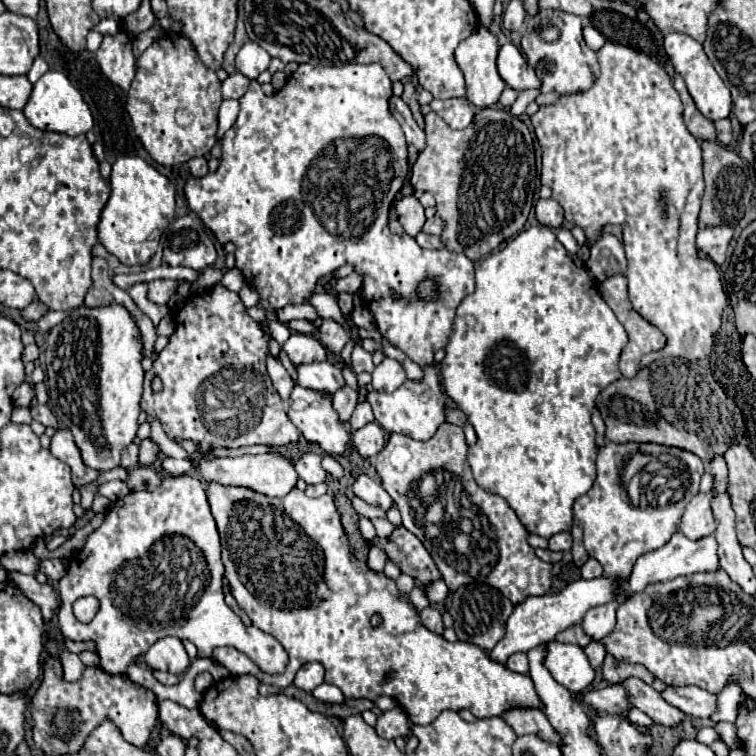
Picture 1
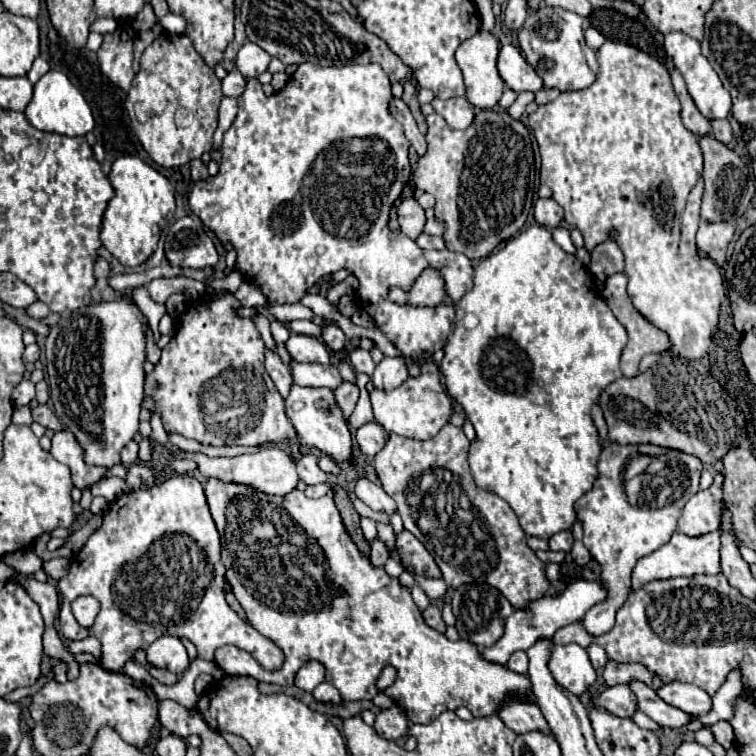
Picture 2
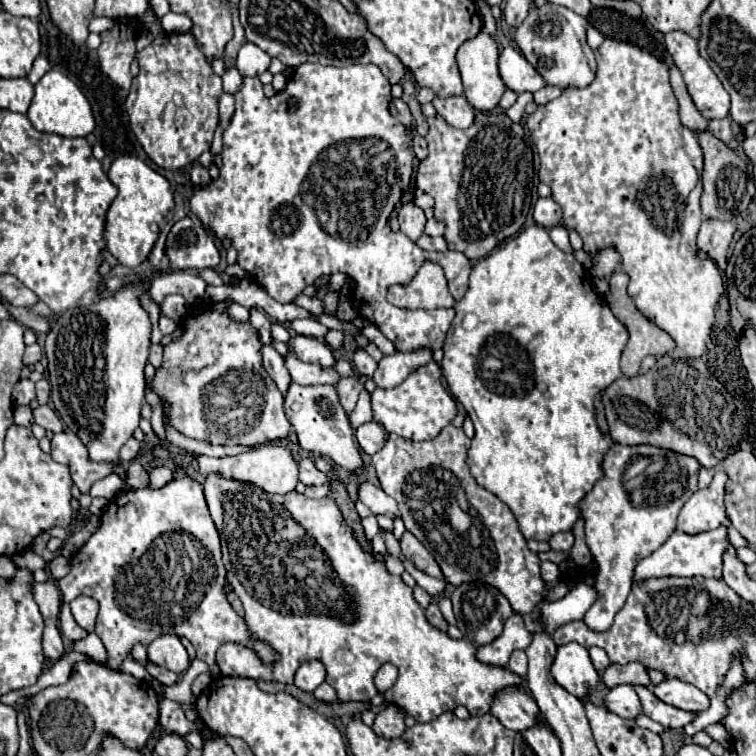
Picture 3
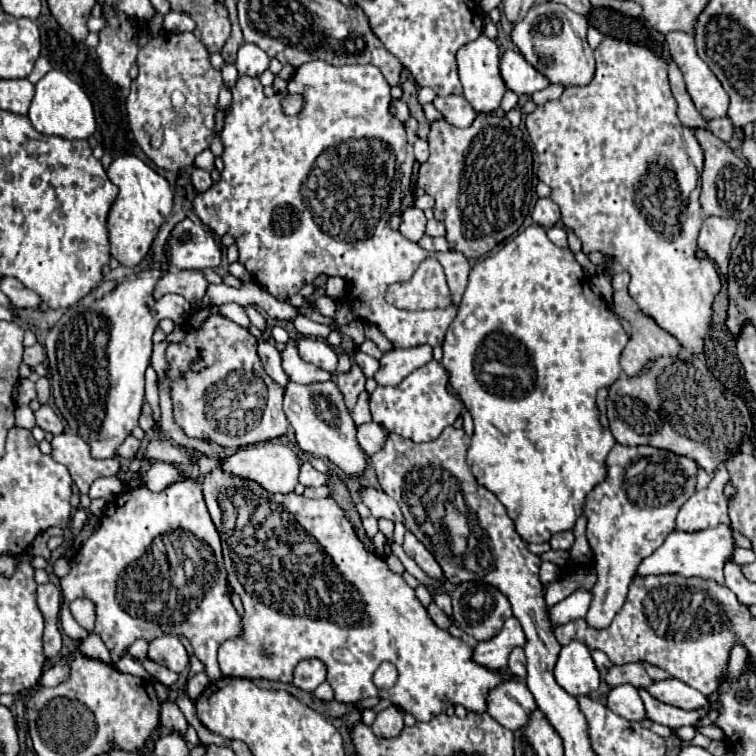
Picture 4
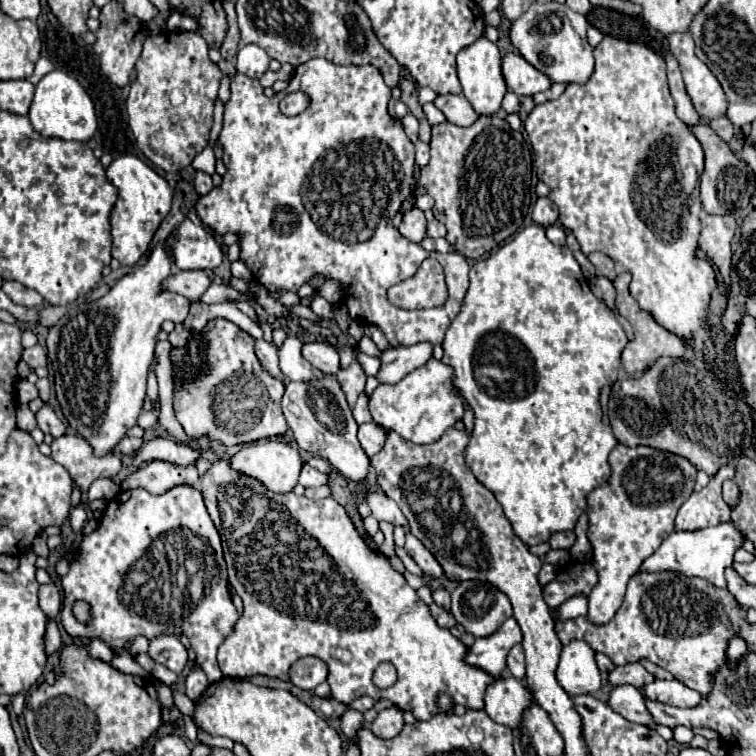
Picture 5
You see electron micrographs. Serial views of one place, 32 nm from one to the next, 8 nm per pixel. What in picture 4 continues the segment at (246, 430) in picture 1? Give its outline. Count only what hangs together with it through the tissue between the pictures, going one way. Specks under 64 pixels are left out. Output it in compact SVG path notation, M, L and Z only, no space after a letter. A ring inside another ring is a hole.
M212 314L200 326L188 326L186 336L178 344L166 348L166 378L170 384L170 398L174 410L174 422L186 436L208 440L224 446L250 446L280 438L288 432L288 420L282 410L282 388L264 372L260 356L256 352L258 340L244 328L228 320L226 316Z

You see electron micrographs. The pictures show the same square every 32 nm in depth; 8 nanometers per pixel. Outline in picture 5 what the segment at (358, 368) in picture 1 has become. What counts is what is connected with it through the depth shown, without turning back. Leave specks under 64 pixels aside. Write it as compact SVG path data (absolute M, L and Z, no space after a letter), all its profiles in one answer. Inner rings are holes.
M358 352L356 362L364 368L366 376L376 376L376 372L380 370L380 358L372 358L372 356L366 356L366 354Z

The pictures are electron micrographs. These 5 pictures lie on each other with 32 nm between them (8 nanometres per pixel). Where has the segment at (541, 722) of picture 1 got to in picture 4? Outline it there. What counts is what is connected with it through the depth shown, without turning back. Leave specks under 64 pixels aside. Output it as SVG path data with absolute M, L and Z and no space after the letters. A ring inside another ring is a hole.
M510 680L488 696L488 714L510 730L524 728L528 716L532 716L532 708L536 708L534 696L520 680Z

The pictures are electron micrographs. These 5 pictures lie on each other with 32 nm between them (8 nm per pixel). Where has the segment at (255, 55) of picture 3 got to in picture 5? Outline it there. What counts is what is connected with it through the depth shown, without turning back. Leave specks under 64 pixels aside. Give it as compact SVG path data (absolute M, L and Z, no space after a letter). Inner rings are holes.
M246 44L244 48L238 50L236 70L240 74L246 74L250 78L260 78L268 70L268 64L270 64L268 54L256 44Z

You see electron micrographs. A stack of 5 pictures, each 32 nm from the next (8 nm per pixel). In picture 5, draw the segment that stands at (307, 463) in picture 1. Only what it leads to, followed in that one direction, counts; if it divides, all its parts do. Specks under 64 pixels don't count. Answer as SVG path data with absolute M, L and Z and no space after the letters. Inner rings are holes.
M304 464L302 466L302 472L300 472L300 484L304 488L310 488L310 486L322 486L328 482L328 474L322 474L318 470L314 470L310 464Z

